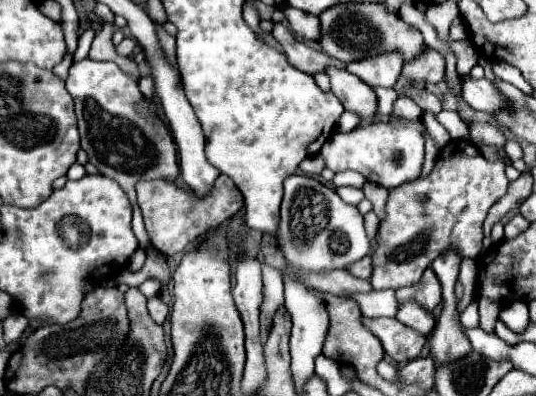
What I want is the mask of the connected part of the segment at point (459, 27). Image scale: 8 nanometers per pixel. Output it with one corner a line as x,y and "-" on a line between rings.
457,17
451,25
451,31
449,31
449,37
459,41
459,39
465,39
467,37
467,29
465,29
465,21
461,21
461,17

